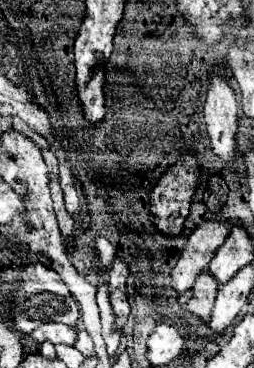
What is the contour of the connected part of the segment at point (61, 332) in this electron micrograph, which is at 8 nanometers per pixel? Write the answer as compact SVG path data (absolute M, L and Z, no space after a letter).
M45 323L41 327L37 327L33 331L33 339L37 343L43 341L51 341L51 343L65 343L65 345L73 345L77 339L77 331L73 327L67 325L59 325L59 323Z

